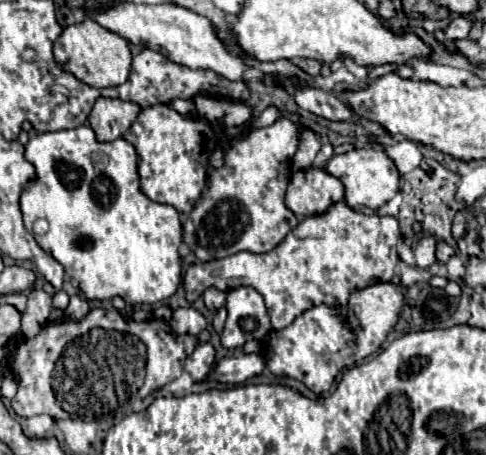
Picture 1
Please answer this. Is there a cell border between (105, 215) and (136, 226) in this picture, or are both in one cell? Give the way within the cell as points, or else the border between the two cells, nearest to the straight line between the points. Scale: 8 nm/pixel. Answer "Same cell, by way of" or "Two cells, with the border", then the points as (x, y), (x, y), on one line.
Same cell, by way of (134, 230)

